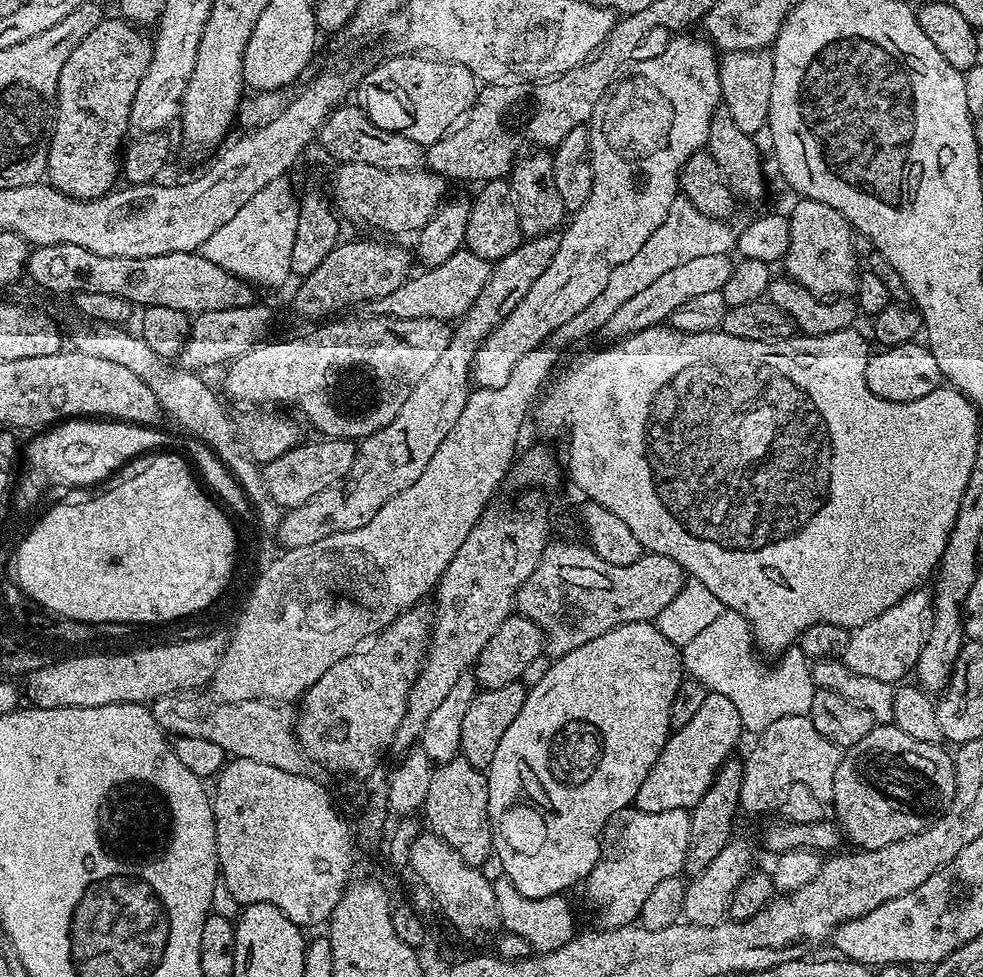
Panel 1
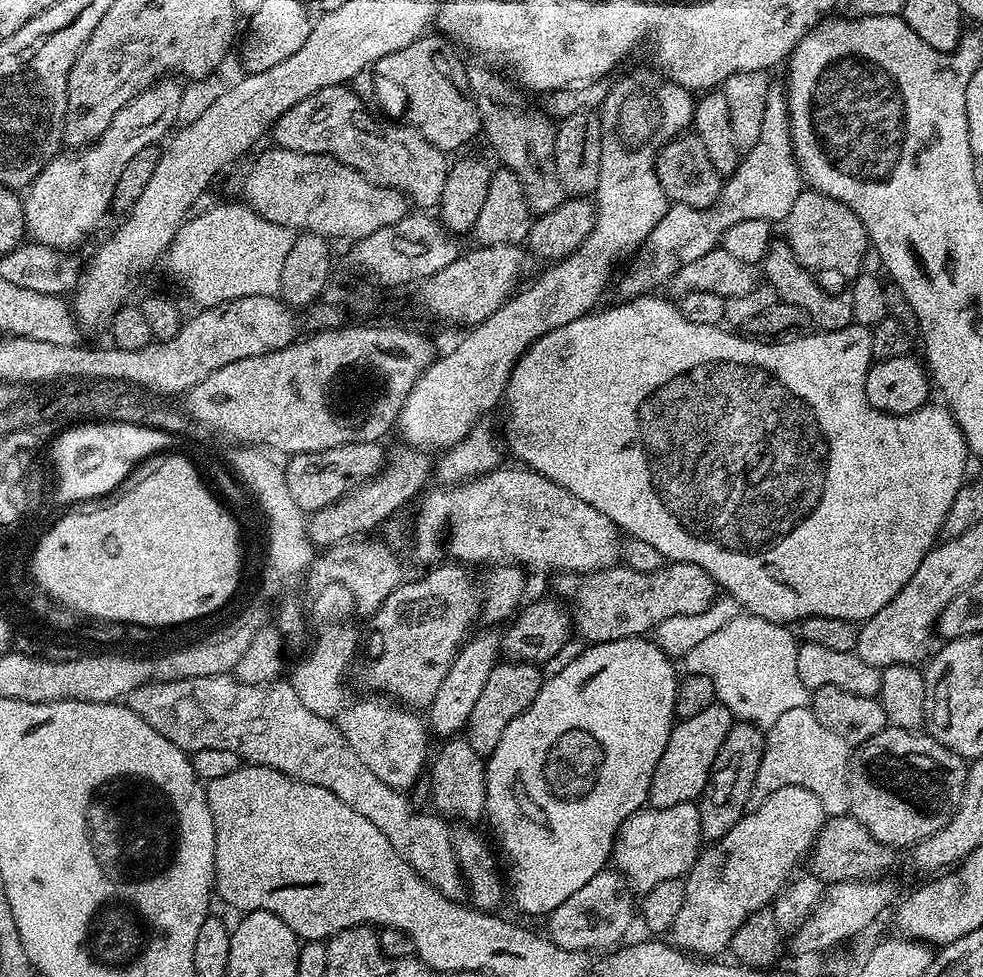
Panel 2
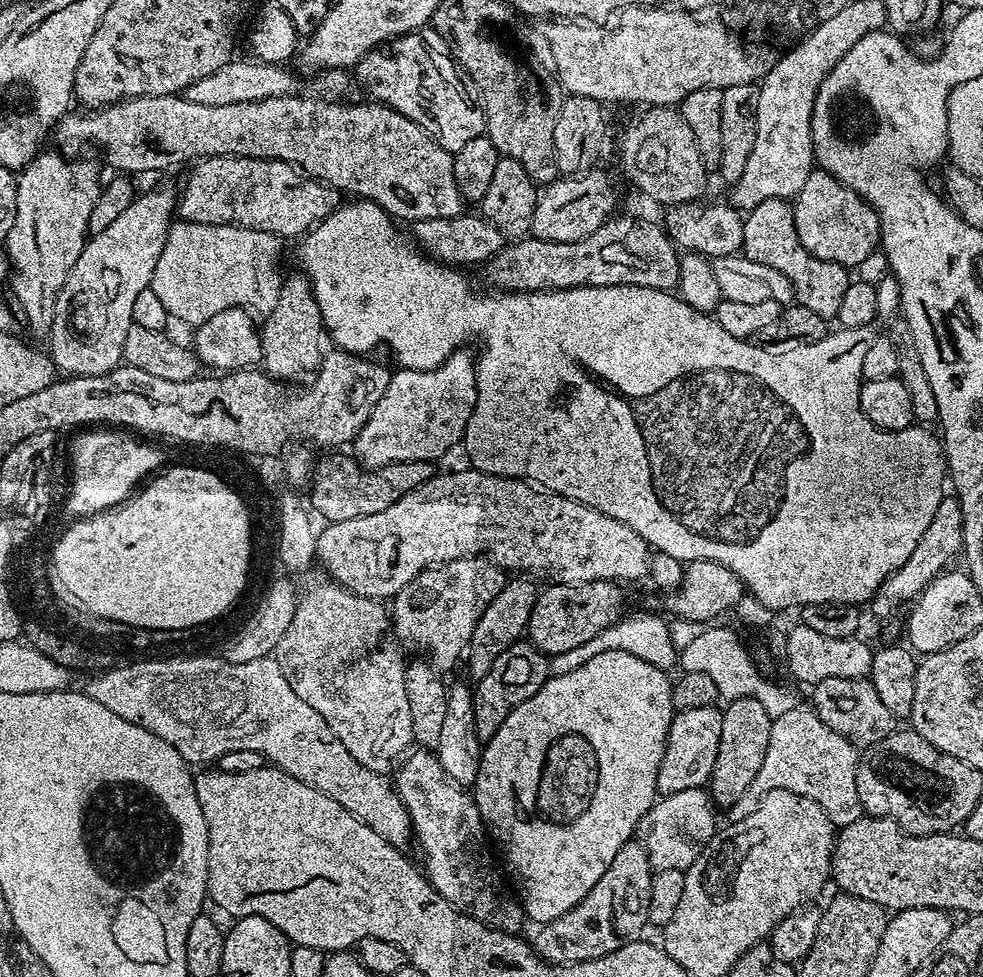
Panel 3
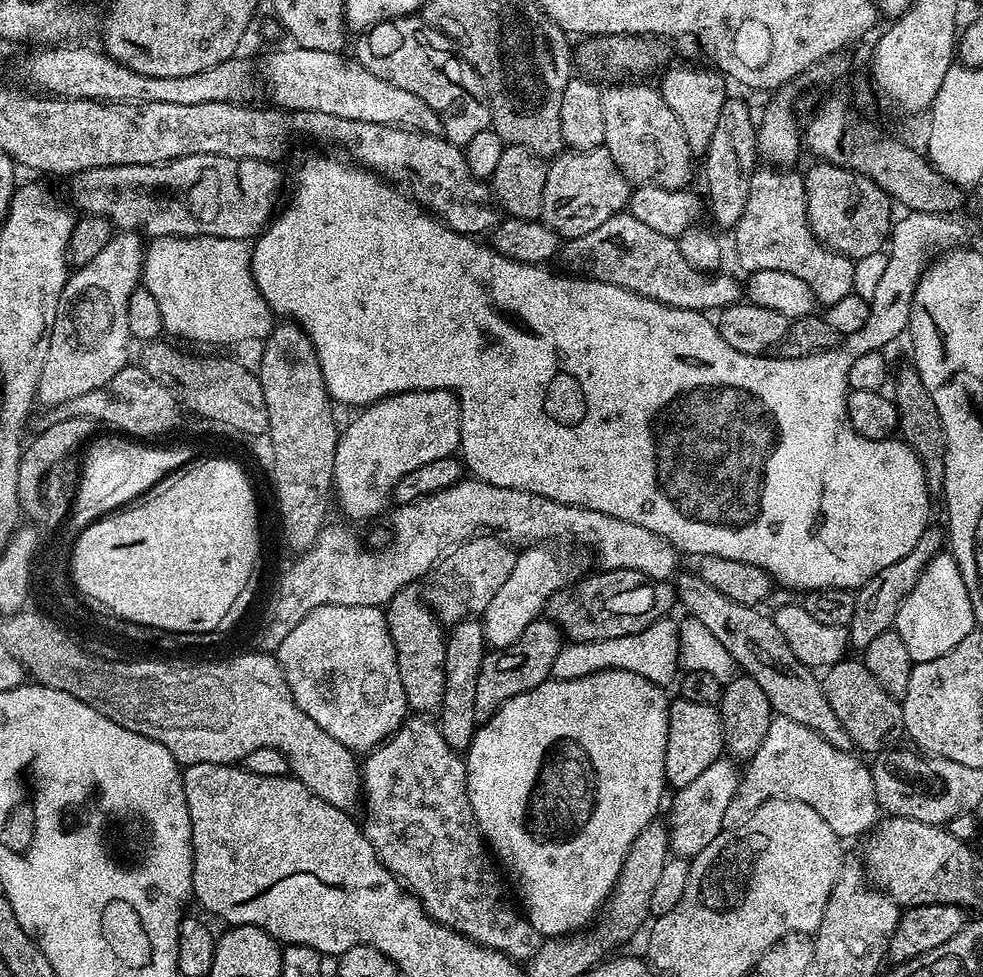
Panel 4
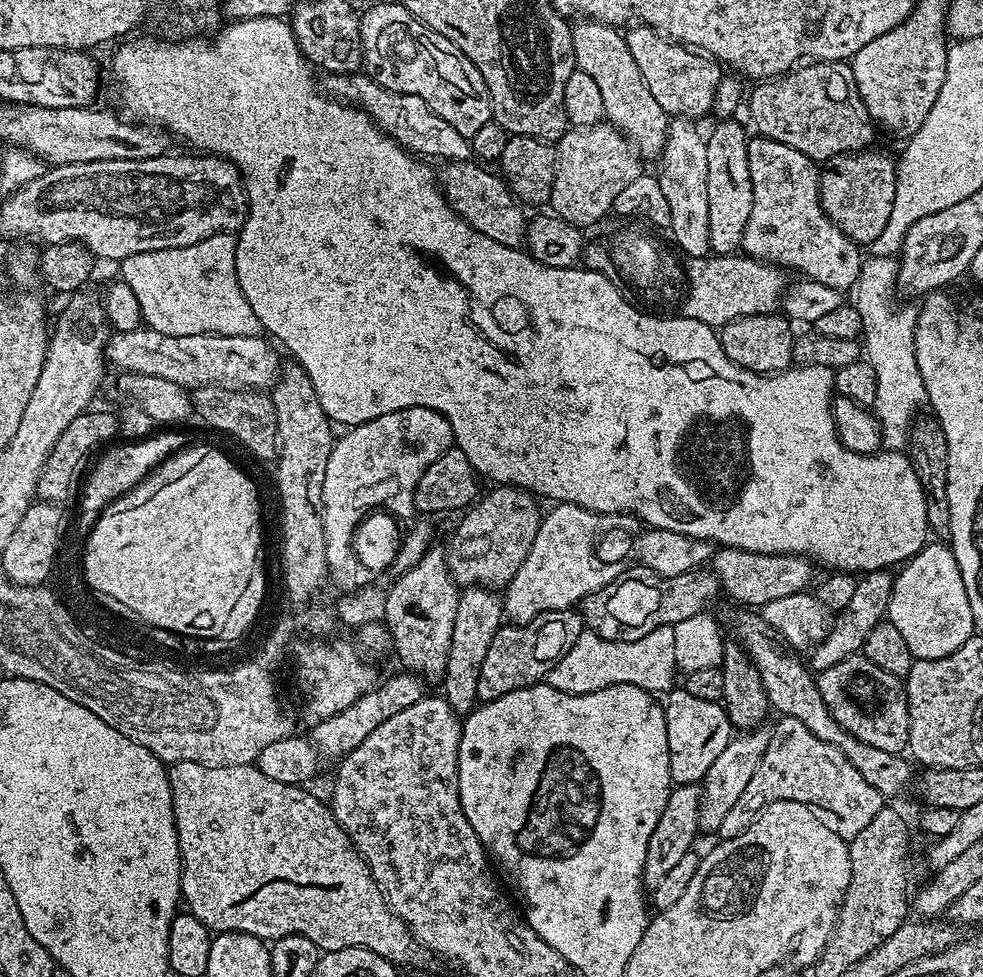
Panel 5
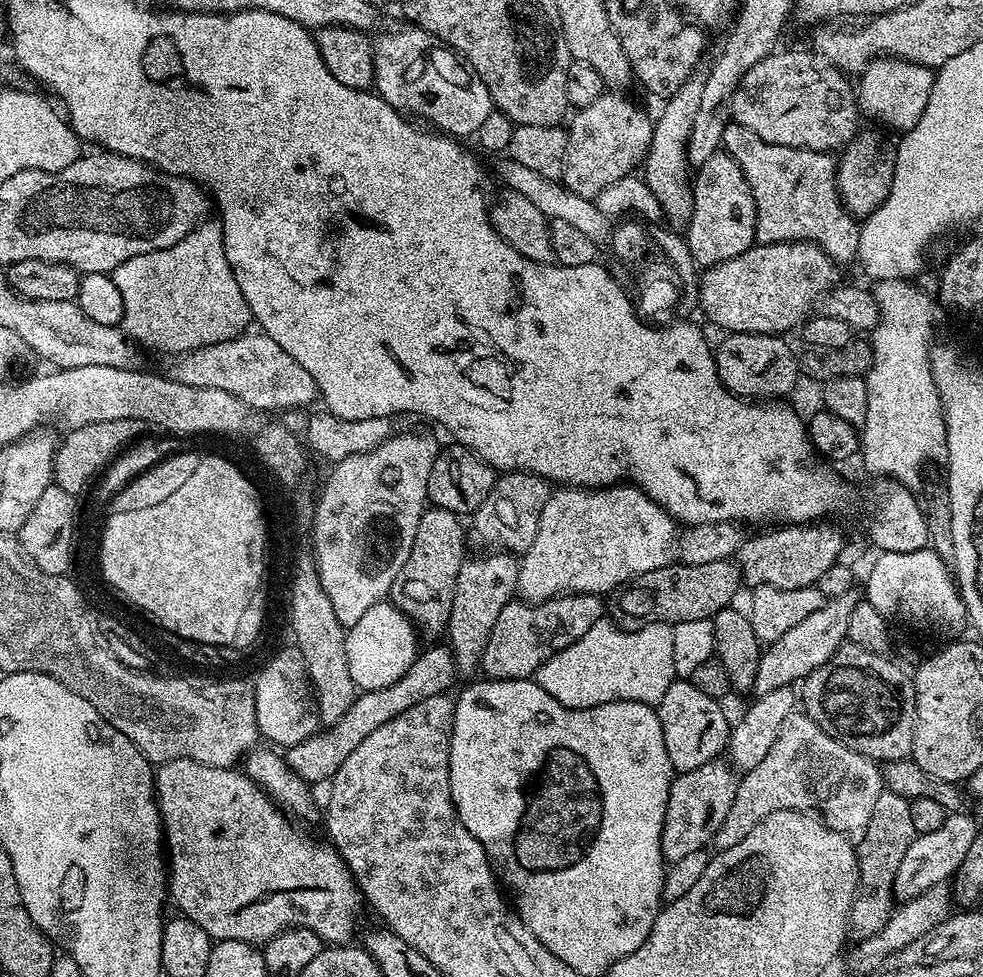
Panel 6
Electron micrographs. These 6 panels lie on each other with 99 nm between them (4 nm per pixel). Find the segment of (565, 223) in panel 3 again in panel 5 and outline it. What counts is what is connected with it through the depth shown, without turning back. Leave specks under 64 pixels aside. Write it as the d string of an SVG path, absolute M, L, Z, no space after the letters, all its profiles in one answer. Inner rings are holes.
M607 122L582 126L581 128L569 127L562 139L555 145L555 150L556 173L554 174L550 208L555 215L577 226L596 224L607 212L611 213L618 194L642 173L640 153L630 147L623 132L619 132L614 125Z

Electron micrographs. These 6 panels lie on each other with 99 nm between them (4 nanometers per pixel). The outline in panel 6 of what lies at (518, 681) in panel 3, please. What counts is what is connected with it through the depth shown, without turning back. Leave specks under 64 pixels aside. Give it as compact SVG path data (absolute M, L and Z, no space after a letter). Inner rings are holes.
M569 592L567 596L556 596L552 600L543 600L540 604L525 602L514 598L506 606L502 606L502 614L498 614L498 622L494 622L494 630L490 630L490 638L486 642L486 650L480 659L483 675L489 680L526 680L535 677L541 668L556 652L566 646L578 642L590 626L605 619L604 604L599 595L590 592Z

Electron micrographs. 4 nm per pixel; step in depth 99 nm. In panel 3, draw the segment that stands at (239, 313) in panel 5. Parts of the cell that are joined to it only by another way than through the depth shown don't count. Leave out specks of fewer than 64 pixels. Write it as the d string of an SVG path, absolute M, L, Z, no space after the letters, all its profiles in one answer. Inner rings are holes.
M183 218L177 219L168 231L166 246L162 246L162 258L158 258L158 266L154 266L151 287L154 294L158 294L162 306L166 306L169 317L189 326L206 322L227 308L252 309L266 314L278 302L280 293L280 244L281 237L262 230L239 228L233 224L195 224Z

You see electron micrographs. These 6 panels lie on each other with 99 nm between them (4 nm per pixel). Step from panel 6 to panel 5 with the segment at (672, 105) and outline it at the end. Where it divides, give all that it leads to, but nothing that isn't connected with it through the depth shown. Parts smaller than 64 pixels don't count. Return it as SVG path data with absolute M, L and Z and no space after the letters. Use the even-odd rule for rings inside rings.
M672 118L668 122L668 133L664 150L658 157L660 172L655 173L663 197L670 206L670 222L667 231L674 242L682 245L686 256L709 255L709 206L707 205L707 139L688 118Z

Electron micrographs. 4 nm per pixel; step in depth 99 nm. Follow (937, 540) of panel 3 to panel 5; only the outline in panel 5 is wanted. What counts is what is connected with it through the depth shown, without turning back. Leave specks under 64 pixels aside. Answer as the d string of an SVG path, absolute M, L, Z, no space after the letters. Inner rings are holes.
M881 570L879 572L863 573L857 579L854 594L850 597L846 610L842 610L832 621L830 634L826 634L823 642L807 653L806 663L813 673L819 674L830 670L830 666L838 666L838 662L857 655L863 649L866 634L870 634L870 630L874 626L878 626L880 621L888 615L893 577L891 571Z

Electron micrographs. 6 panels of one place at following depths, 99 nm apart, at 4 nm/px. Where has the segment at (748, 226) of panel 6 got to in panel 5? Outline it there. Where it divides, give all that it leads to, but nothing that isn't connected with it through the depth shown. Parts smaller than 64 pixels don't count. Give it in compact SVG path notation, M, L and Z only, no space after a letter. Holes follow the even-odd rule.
M739 119L721 120L715 126L716 129L712 133L707 133L706 139L706 155L707 155L707 205L709 206L709 246L711 251L716 254L732 254L740 248L742 242L742 234L746 230L746 222L750 222L750 209L754 206L754 190L750 182L750 166L748 165L748 141L749 133L744 133L744 128L739 124Z

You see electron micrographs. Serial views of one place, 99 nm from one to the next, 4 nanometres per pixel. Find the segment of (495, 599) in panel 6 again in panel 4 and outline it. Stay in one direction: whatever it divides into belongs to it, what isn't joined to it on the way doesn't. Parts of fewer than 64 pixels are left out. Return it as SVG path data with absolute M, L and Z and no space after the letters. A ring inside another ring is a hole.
M469 618L451 625L444 641L446 646L446 694L442 694L442 706L438 713L438 723L442 738L451 748L466 750L478 727L474 714L475 688L478 686L478 670L486 655L484 626L479 619Z

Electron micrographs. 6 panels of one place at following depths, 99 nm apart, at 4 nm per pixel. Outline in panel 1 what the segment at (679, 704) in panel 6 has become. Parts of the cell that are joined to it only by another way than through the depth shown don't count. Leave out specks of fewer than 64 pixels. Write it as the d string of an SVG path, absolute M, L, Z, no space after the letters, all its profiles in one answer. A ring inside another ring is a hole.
M709 692L706 702L686 722L686 726L675 729L664 743L658 762L650 766L642 786L638 786L634 806L646 814L662 814L662 810L691 810L710 790L710 782L718 770L730 759L732 752L744 732L742 718L738 718L738 709L722 694Z

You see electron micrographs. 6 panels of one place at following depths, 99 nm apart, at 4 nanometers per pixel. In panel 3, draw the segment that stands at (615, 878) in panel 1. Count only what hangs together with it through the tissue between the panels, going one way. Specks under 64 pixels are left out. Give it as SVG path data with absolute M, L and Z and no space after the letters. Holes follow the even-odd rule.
M704 788L681 790L679 794L660 796L644 815L638 829L639 843L644 845L653 873L662 870L684 872L718 831L717 809Z

